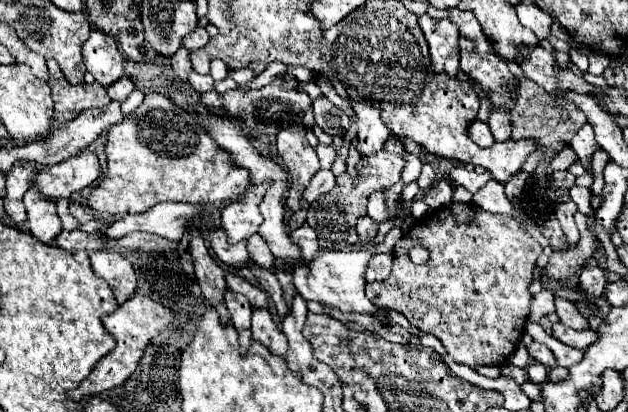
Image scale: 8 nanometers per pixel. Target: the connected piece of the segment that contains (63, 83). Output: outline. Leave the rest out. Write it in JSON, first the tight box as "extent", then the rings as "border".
{"extent":[46,59,110,123],"border":[[[48,59],[46,63],[48,63],[48,71],[50,71],[48,83],[52,87],[56,121],[64,123],[64,121],[76,119],[80,115],[80,111],[84,111],[84,109],[90,109],[90,107],[102,109],[110,103],[110,97],[106,95],[106,89],[100,83],[70,85],[54,59]]]}

